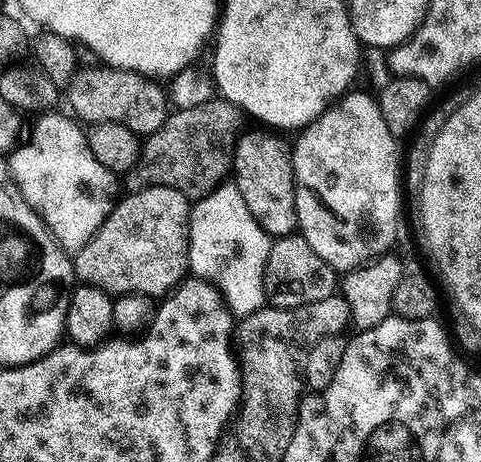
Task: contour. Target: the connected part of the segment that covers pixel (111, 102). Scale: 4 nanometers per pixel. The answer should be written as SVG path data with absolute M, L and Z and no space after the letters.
M107 65L85 67L77 72L75 81L68 88L66 103L68 99L69 105L72 106L70 108L71 114L85 124L114 121L126 125L126 129L130 129L138 136L147 137L160 130L160 126L166 122L170 114L169 96L166 94L165 88L163 91L160 87L163 86L157 80L147 75L139 75L137 71L123 71L120 67L109 67Z

